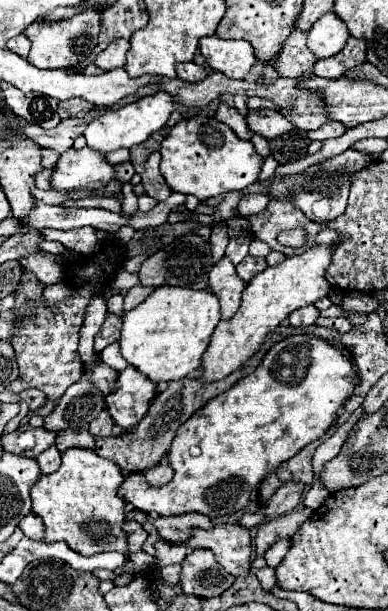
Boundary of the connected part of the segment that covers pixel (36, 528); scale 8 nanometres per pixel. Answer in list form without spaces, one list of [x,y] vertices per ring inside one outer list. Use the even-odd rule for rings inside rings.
[[[28,514],[26,518],[22,518],[22,522],[18,526],[24,532],[24,536],[28,536],[32,540],[42,540],[42,520],[38,516]]]

